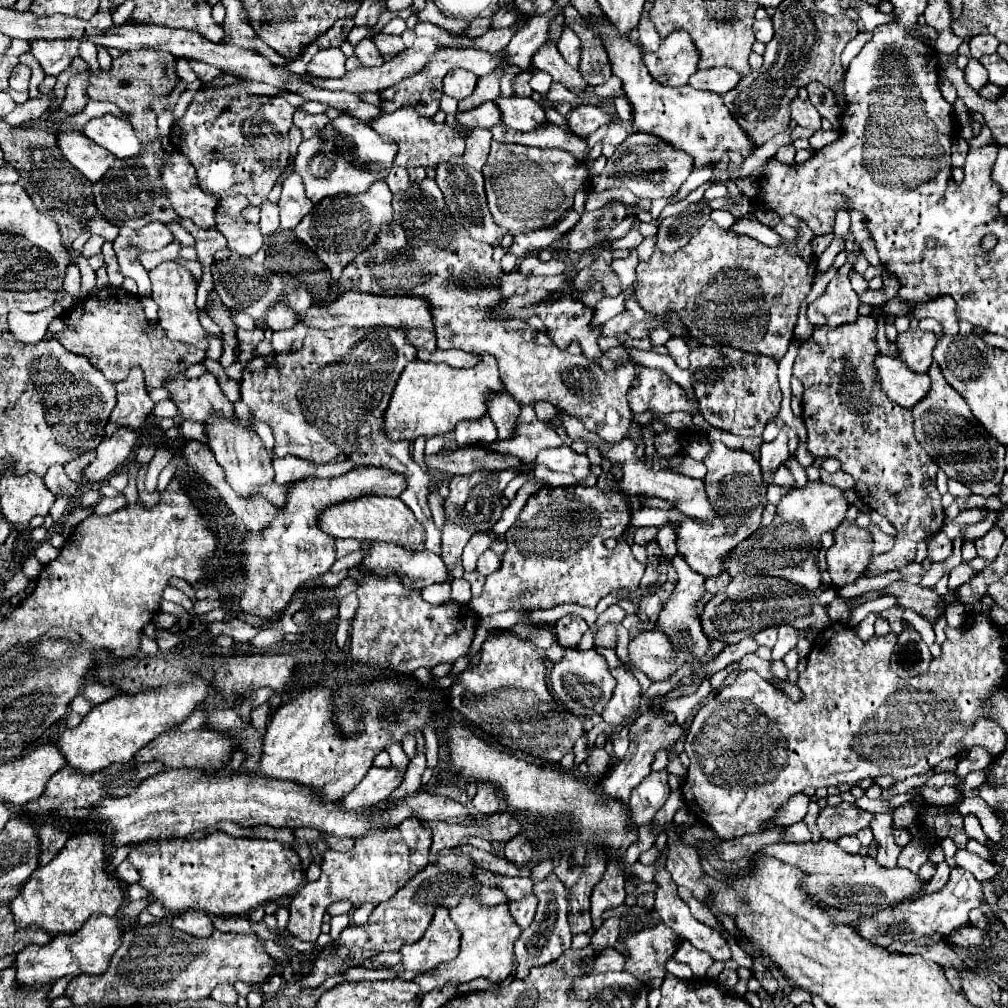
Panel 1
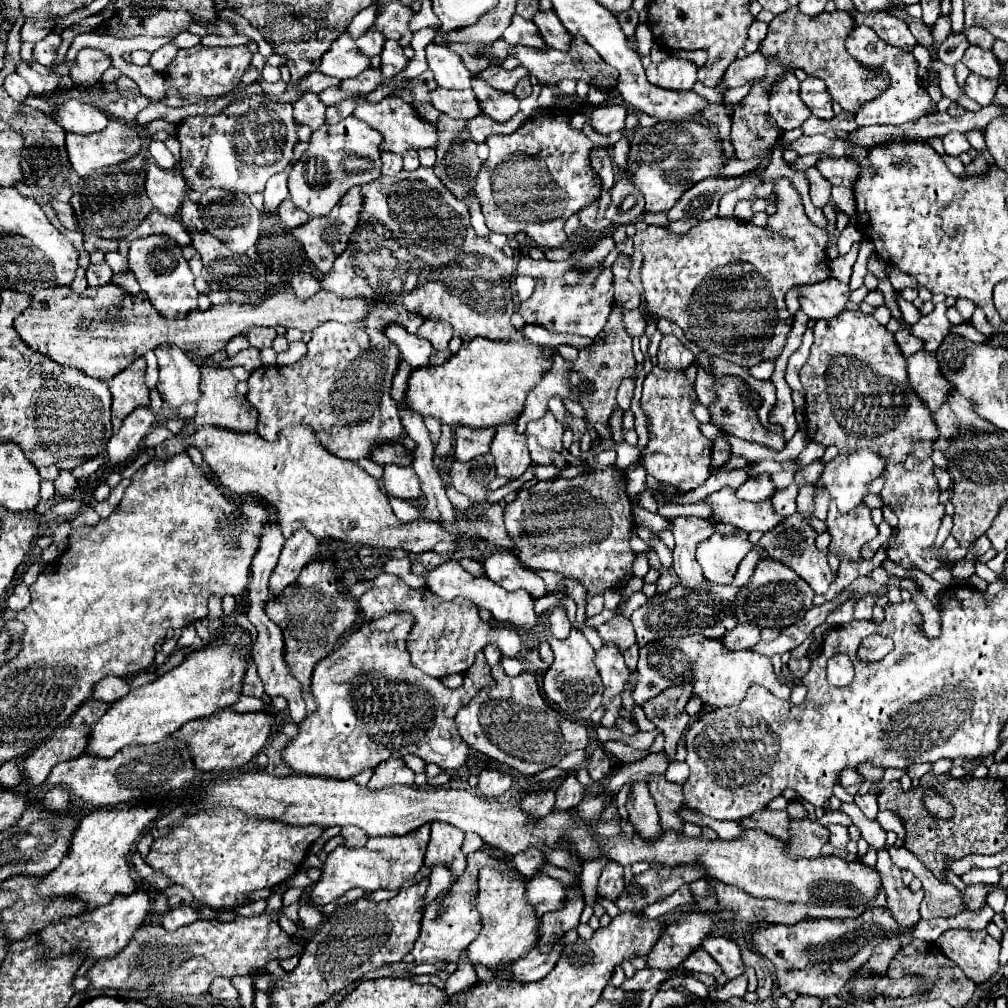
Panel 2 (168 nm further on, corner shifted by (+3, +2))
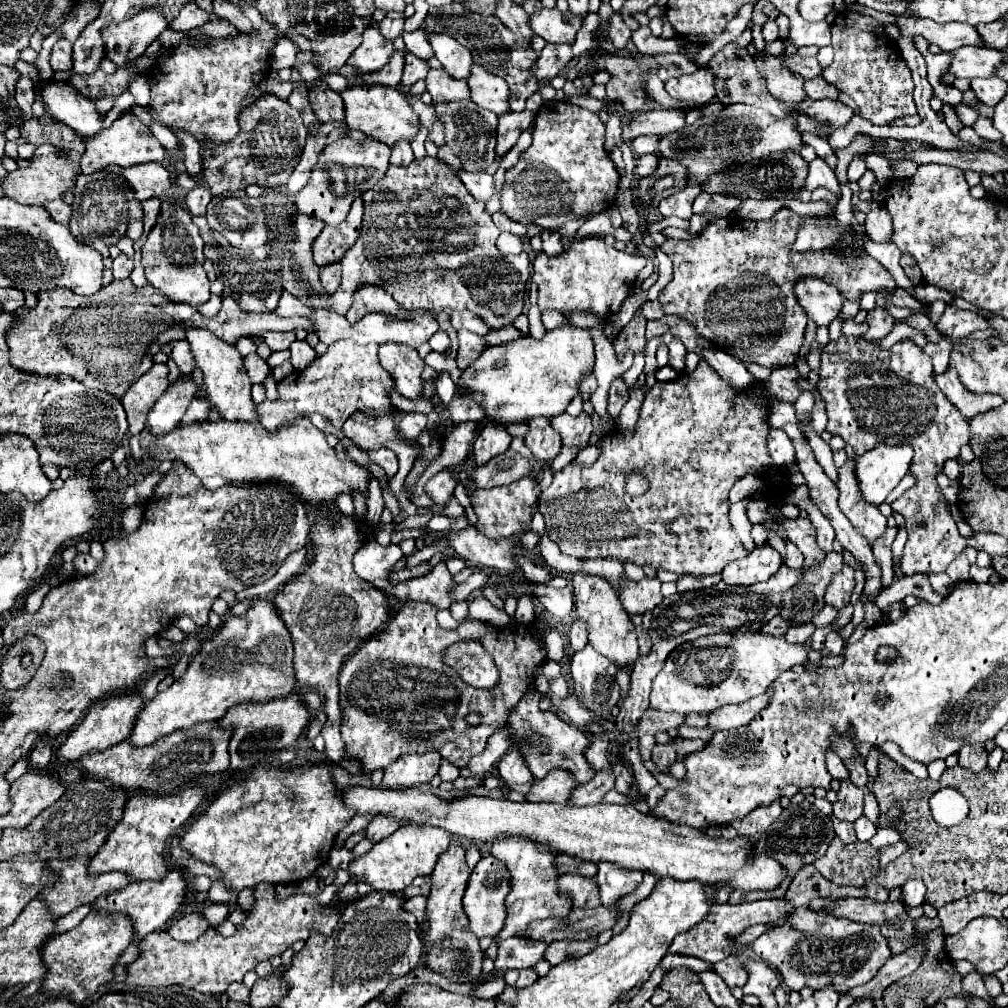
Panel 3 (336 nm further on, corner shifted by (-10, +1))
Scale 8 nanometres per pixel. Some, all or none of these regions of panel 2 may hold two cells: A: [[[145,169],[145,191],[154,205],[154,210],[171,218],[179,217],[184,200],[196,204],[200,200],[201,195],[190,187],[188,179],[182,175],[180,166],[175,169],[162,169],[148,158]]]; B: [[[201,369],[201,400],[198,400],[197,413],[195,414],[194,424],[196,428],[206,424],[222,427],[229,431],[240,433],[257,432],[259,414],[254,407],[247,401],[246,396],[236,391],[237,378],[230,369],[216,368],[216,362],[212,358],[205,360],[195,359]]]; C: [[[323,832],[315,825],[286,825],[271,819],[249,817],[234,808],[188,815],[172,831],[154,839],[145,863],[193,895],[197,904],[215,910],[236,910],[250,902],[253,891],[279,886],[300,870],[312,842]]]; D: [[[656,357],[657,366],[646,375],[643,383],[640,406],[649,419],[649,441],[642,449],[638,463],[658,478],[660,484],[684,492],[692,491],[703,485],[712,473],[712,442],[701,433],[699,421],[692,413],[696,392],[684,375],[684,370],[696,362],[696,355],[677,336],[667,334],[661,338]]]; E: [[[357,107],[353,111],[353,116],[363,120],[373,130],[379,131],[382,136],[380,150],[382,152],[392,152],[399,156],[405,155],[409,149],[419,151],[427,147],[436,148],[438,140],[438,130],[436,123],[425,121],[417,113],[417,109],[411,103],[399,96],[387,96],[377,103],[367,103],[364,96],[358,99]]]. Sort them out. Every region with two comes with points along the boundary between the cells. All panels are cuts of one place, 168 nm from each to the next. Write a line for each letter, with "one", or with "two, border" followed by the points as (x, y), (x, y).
A: one
B: one
C: one
D: two, border (657, 366), (670, 369), (683, 371)
E: one

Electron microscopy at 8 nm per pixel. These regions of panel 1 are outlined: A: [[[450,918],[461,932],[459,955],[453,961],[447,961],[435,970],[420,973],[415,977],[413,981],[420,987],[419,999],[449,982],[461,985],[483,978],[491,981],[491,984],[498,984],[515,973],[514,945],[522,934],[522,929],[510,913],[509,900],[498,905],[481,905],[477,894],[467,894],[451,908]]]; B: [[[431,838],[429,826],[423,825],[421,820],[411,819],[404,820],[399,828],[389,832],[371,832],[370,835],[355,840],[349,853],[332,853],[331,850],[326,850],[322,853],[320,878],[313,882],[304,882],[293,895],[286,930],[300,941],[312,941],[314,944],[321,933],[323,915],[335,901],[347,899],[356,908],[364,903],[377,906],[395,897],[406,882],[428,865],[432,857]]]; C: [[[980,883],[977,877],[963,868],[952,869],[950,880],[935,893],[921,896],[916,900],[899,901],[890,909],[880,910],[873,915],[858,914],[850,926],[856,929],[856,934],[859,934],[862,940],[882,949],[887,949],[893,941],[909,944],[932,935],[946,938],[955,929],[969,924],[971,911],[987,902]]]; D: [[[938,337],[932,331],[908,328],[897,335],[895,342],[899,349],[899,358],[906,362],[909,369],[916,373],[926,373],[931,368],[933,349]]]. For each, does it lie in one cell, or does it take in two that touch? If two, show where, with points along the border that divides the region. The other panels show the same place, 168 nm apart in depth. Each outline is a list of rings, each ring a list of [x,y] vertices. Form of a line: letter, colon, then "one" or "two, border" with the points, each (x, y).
A: one
B: one
C: one
D: one

